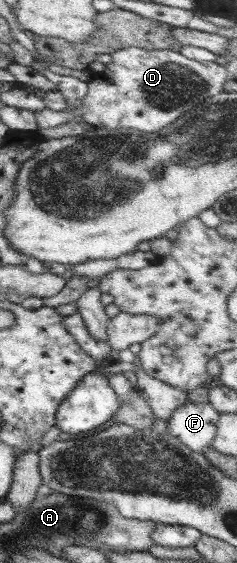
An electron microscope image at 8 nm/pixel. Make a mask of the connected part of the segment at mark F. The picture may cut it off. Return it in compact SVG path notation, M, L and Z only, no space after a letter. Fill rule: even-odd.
M185 401L167 419L166 431L191 451L202 453L212 444L219 414L209 401Z

